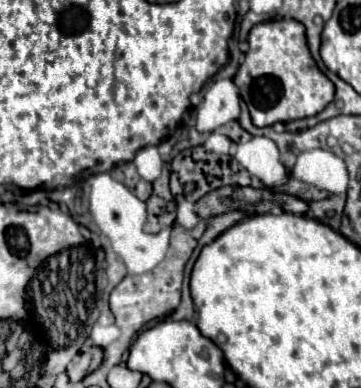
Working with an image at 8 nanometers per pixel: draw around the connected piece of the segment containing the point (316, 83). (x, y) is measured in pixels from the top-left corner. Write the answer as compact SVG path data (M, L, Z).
M293 19L265 21L251 29L249 51L233 81L239 87L241 97L247 103L251 119L257 127L269 127L277 121L287 123L313 117L323 111L335 97L335 85L317 67L309 53L305 25Z

